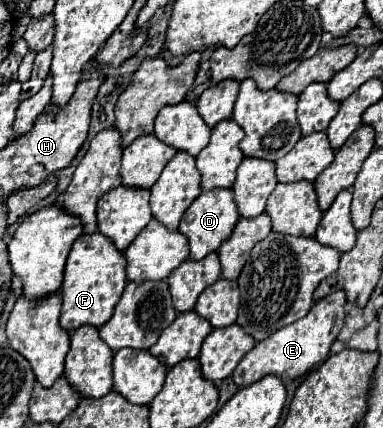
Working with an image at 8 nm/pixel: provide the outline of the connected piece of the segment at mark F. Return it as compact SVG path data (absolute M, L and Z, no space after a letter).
M82 234L78 240L74 240L66 270L64 270L64 282L60 288L62 294L62 314L60 324L68 332L80 328L82 324L102 326L112 316L112 310L116 302L120 300L120 294L126 286L126 258L112 240L108 240L104 234Z

